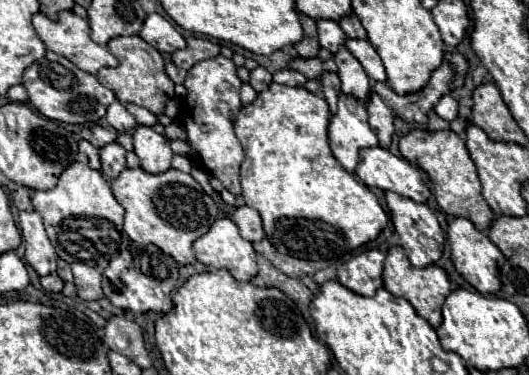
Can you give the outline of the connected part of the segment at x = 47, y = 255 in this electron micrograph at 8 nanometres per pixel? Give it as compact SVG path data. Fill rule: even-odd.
M19 212L19 224L21 224L21 234L27 244L25 250L25 260L29 266L39 274L53 274L55 272L55 262L57 254L47 238L43 220L37 212Z

